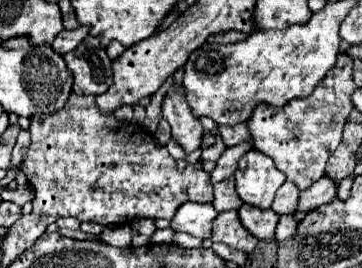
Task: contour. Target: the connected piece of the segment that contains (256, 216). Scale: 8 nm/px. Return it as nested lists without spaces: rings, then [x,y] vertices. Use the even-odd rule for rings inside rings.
[[[243,203],[239,209],[239,219],[241,225],[255,235],[257,239],[271,239],[275,233],[275,225],[279,215],[273,209],[257,209],[257,207],[249,207],[249,203]]]

